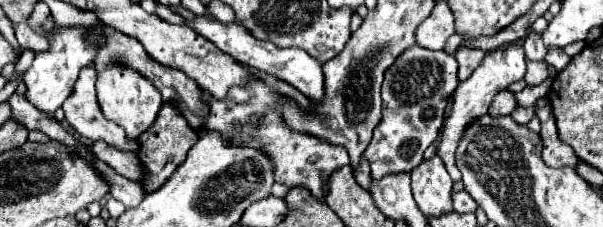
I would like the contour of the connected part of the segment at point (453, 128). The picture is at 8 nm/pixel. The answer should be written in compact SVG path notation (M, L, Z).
M508 45L508 47L502 47L502 49L496 49L496 51L490 51L486 53L486 57L482 59L482 63L476 67L476 71L466 79L462 81L458 87L456 87L456 93L454 93L454 107L452 107L452 113L444 125L444 137L442 137L442 143L438 147L438 153L444 163L446 163L446 169L452 177L452 181L458 181L458 167L454 163L454 151L456 151L456 145L458 145L458 139L462 135L462 131L466 129L466 125L484 115L494 99L494 95L502 89L506 89L510 83L514 81L520 81L524 79L526 75L526 55L524 55L524 49L520 45Z

